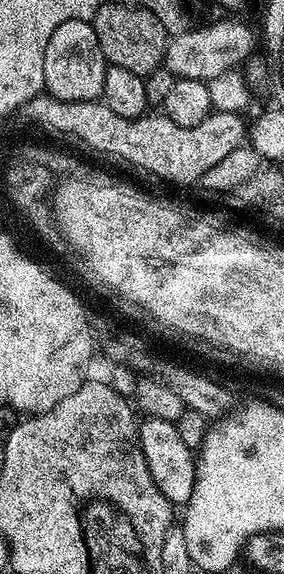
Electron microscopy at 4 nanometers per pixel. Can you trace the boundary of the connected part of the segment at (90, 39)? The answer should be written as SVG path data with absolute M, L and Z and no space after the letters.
M67 20L50 34L50 42L46 42L44 55L44 86L47 95L66 102L86 102L100 100L108 59L102 54L102 46L98 46L98 34L94 26L87 20Z

